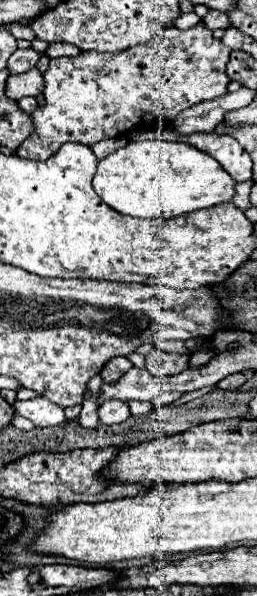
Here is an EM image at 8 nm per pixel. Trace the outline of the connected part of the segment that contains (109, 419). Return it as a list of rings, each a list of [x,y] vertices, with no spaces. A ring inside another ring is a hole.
[[[108,400],[108,404],[100,404],[98,416],[102,424],[114,426],[114,424],[122,424],[124,420],[128,420],[130,408],[124,400]]]

